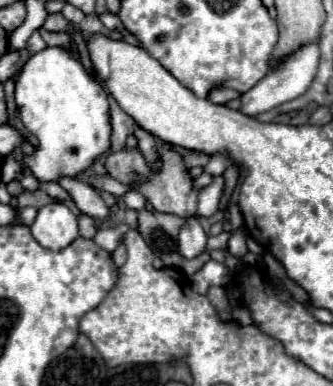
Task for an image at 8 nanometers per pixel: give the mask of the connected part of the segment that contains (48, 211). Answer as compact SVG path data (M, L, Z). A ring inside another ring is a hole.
M59 201L41 207L29 229L37 243L51 251L61 251L79 235L77 217Z

